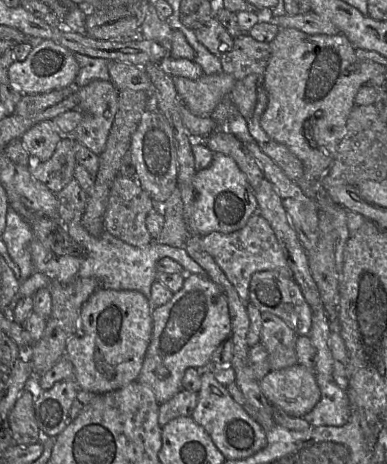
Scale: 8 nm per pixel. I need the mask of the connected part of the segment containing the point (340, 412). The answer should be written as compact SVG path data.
M316 373L316 381L321 398L316 406L303 418L311 426L342 426L351 418L352 411L349 396L335 382Z

